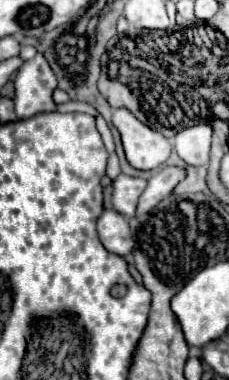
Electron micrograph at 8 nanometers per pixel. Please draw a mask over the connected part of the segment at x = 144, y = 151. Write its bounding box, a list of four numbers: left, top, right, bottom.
[112,109,172,171]

